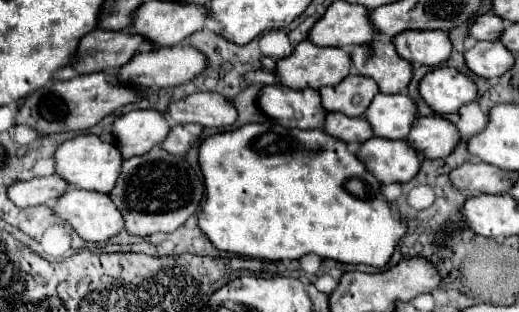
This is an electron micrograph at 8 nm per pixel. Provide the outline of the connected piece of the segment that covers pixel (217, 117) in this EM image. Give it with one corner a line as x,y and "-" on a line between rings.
189,94
177,102
169,104
167,114
177,124
199,124
207,128
219,128
219,126
231,126
237,120
237,110
233,102
229,102
221,94

